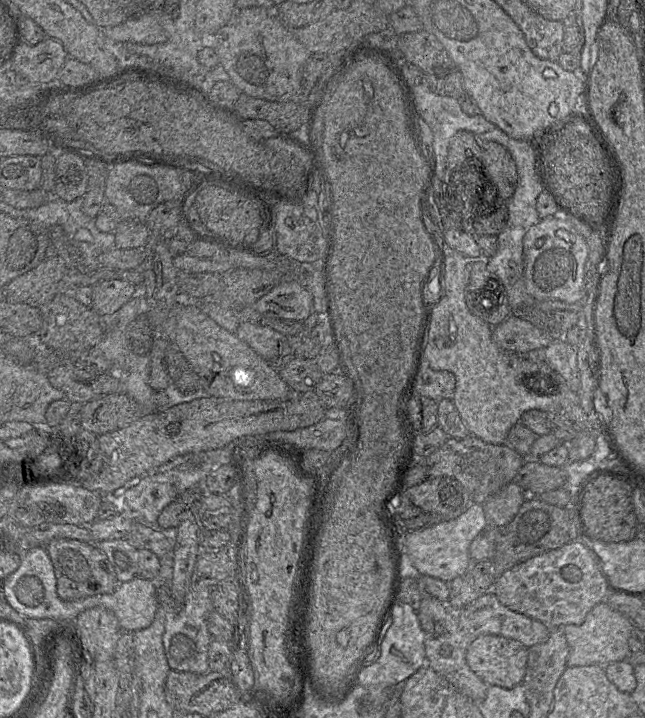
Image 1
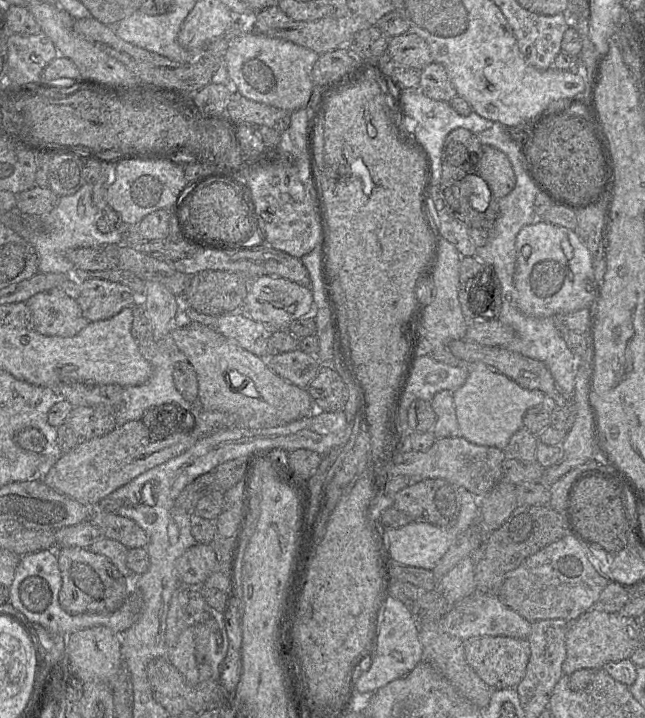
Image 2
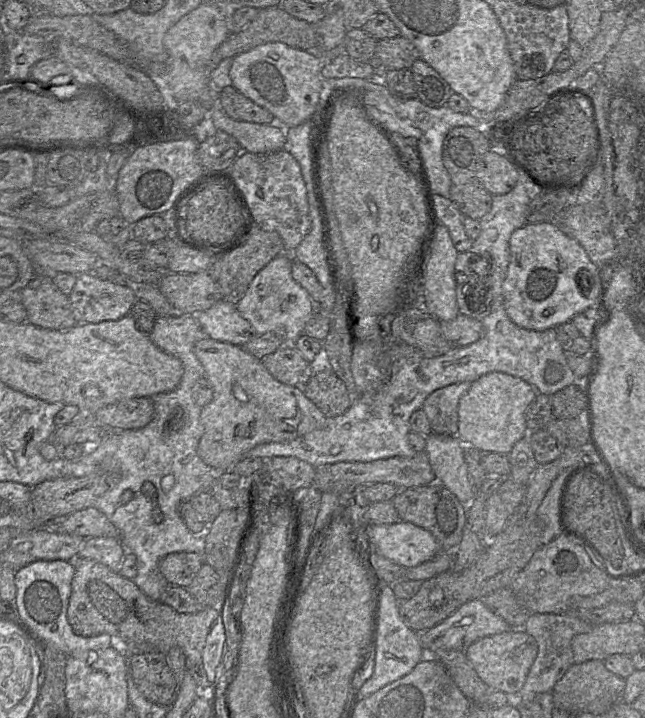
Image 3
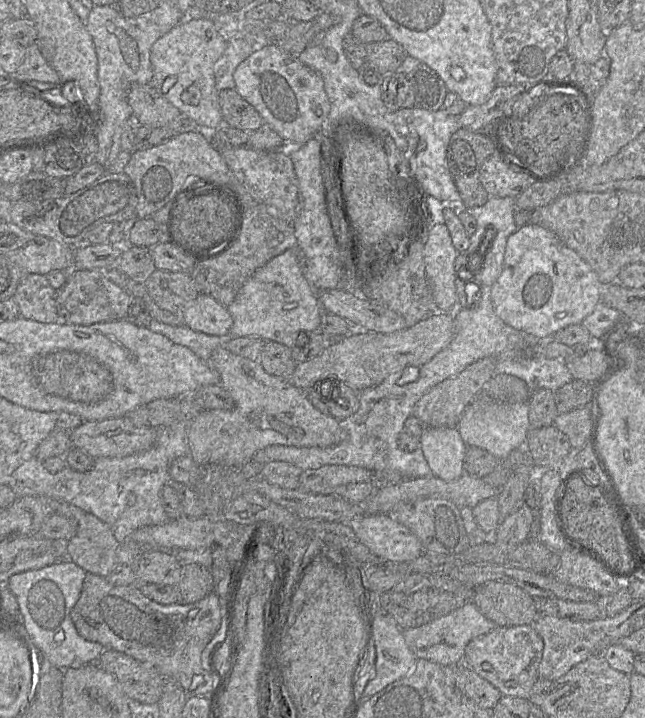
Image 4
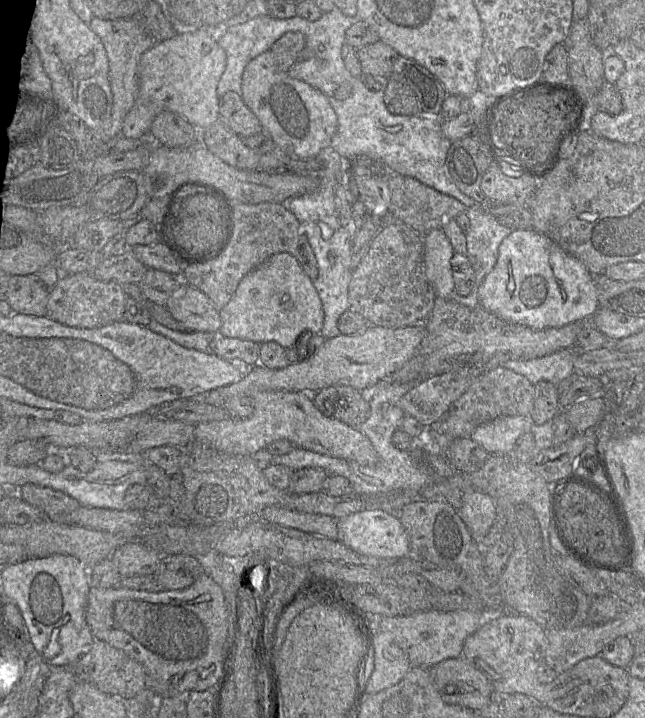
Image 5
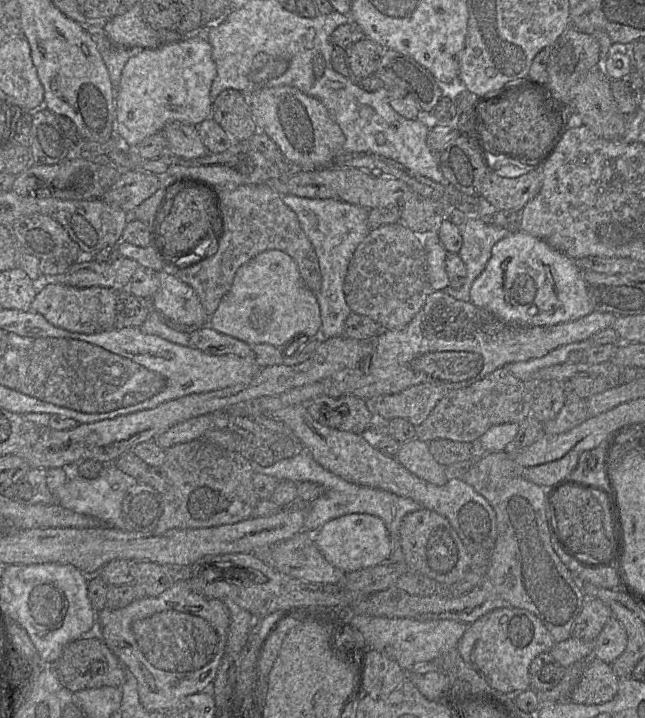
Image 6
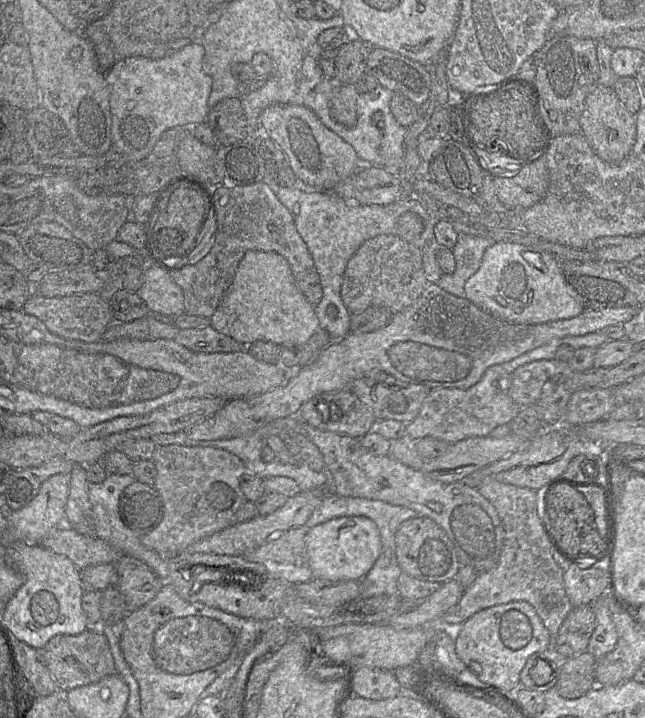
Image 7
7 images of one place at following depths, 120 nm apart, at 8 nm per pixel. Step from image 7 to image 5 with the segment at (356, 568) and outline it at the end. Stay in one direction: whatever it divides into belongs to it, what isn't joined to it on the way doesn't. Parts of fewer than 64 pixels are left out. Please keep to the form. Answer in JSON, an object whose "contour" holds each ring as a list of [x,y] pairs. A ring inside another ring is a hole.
{"contour":[[[368,510],[337,520],[338,540],[359,554],[389,560],[399,560],[410,555],[406,531],[396,515],[383,510]]]}

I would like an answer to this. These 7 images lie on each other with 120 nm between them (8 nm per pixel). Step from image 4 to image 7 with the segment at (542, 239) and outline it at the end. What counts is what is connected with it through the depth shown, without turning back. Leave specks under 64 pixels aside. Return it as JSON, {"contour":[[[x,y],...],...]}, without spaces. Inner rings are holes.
{"contour":[[[496,242],[485,250],[480,267],[465,283],[465,293],[465,298],[481,309],[517,324],[569,319],[584,311],[568,293],[560,263],[552,255],[513,242]]]}

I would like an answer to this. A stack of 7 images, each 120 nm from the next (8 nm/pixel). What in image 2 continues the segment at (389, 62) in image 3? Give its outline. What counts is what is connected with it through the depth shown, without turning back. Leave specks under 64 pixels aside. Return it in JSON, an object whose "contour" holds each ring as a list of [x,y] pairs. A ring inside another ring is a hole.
{"contour":[[[413,32],[390,37],[386,54],[395,65],[419,71],[434,62],[428,44]]]}

